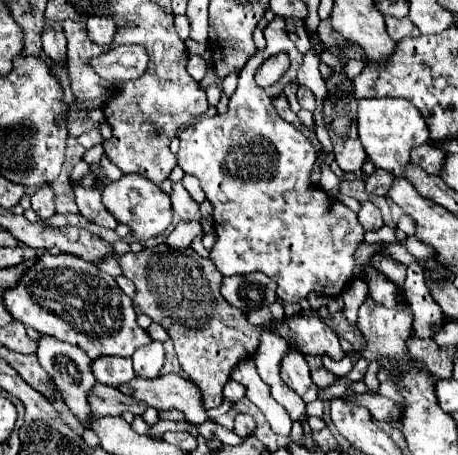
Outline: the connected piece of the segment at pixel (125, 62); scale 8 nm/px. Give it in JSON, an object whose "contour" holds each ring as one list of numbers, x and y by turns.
{"contour":[[120,45,104,55,90,59,90,67,104,79,126,82,138,79,148,65,148,53,142,45]]}

